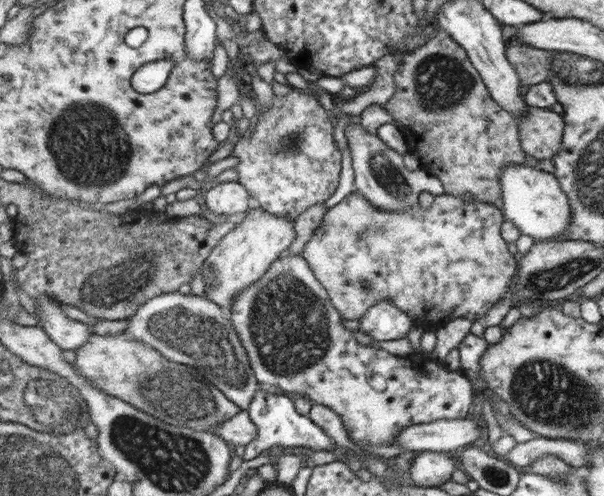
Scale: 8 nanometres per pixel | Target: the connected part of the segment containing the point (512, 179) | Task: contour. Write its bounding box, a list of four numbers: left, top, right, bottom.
[501,163,570,242]

